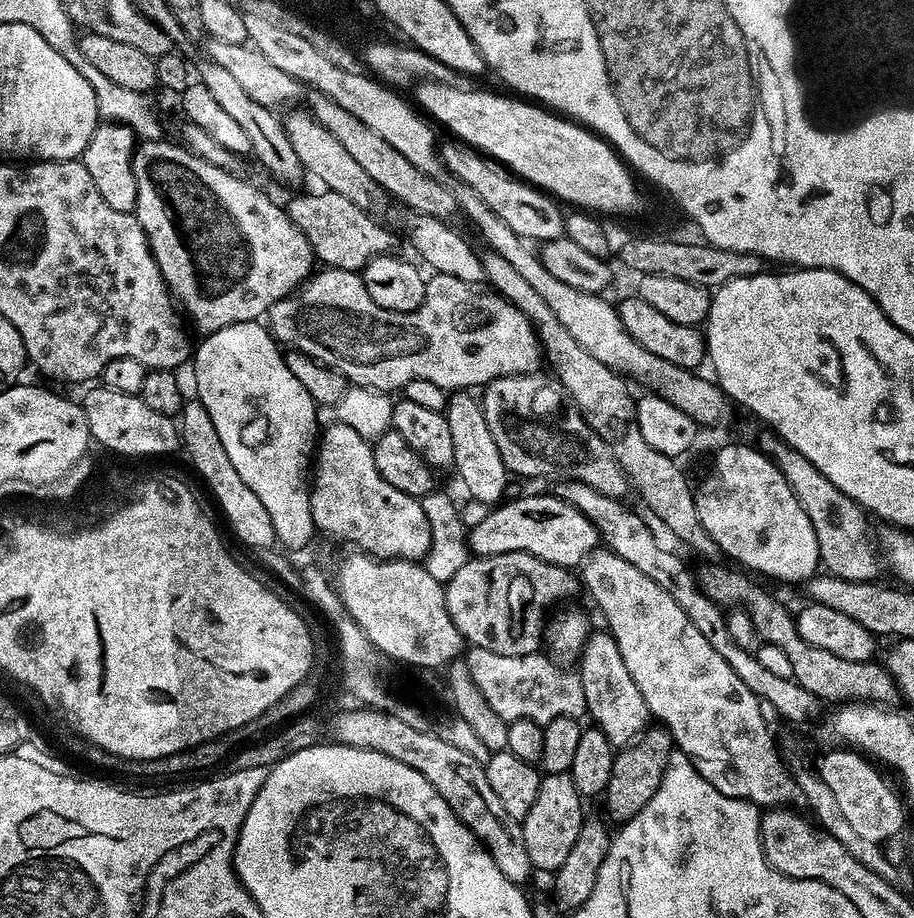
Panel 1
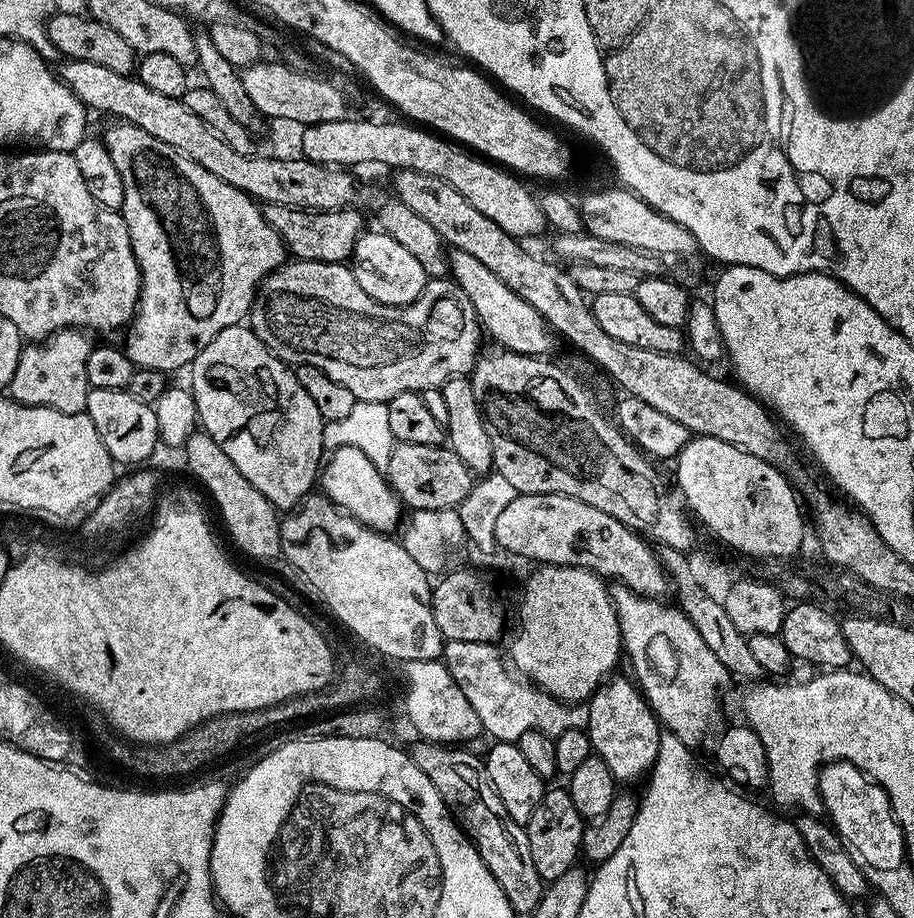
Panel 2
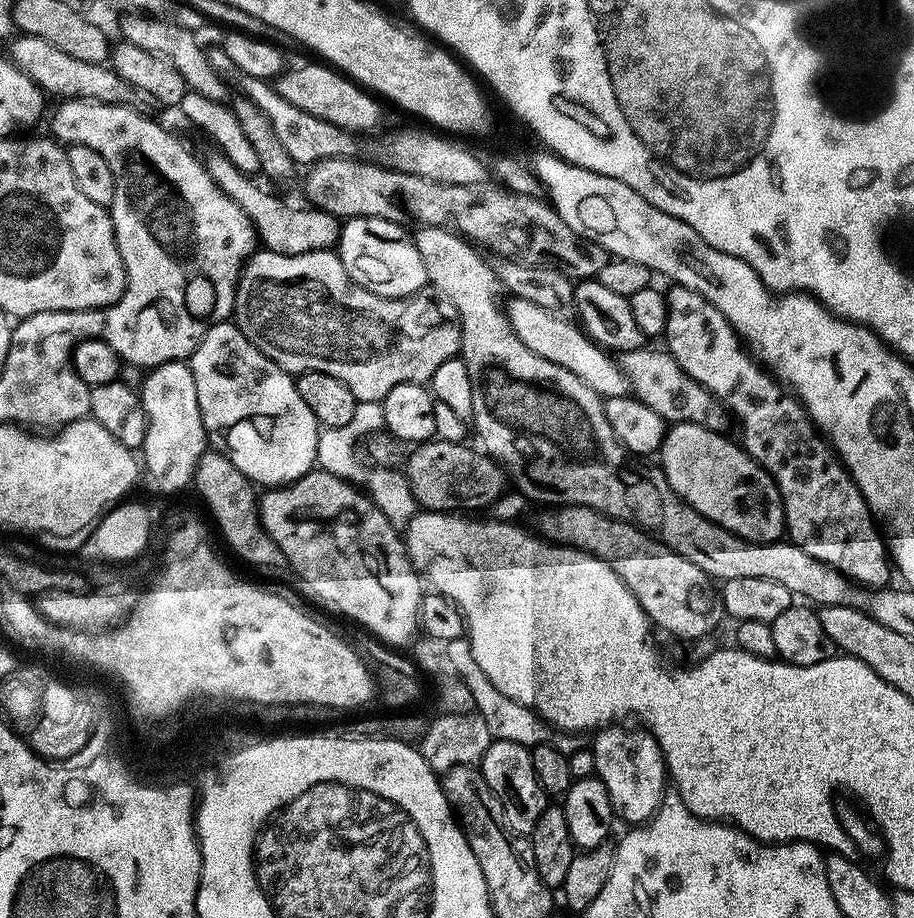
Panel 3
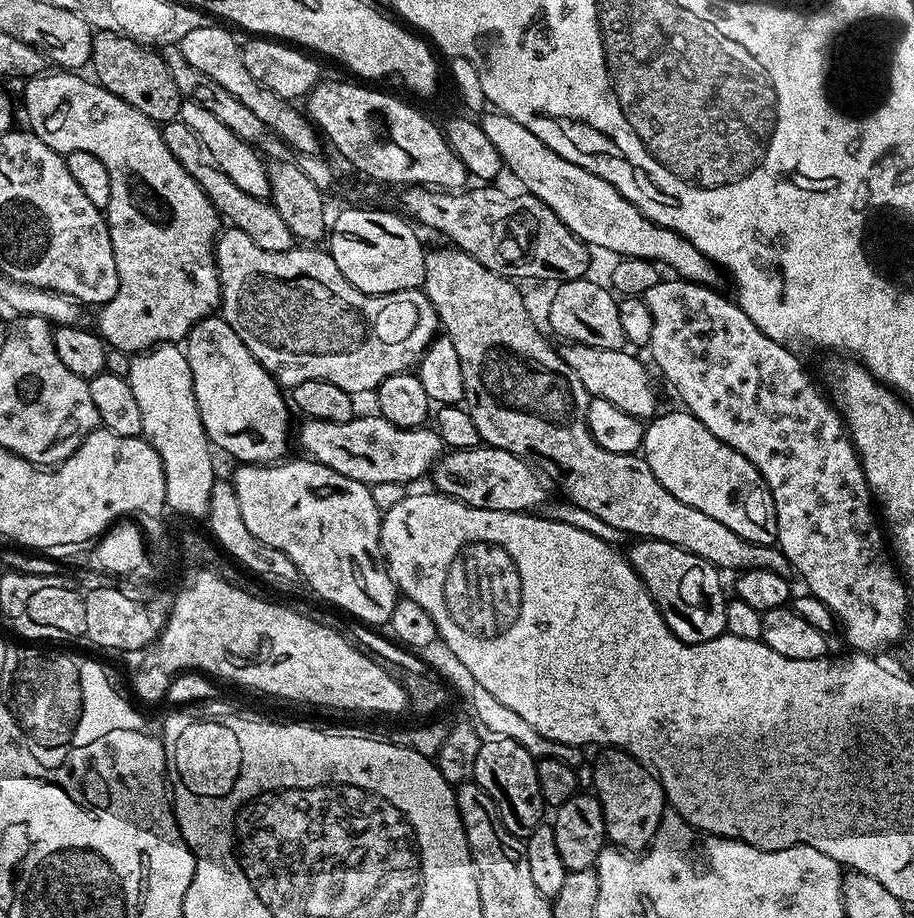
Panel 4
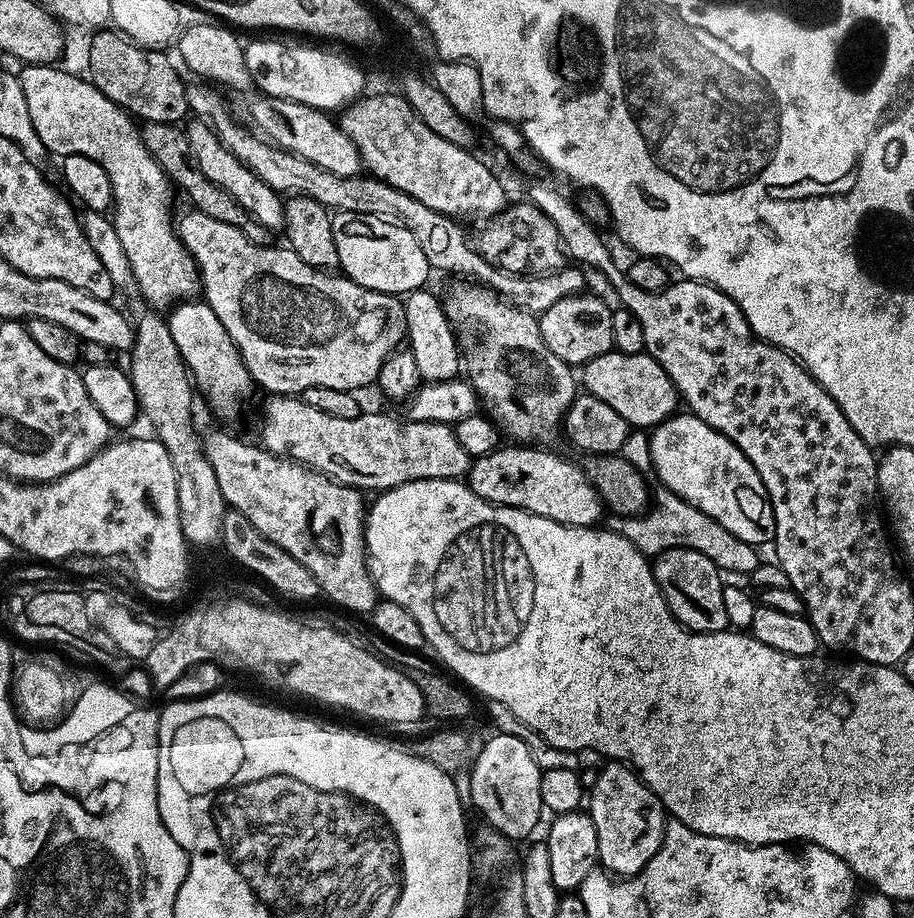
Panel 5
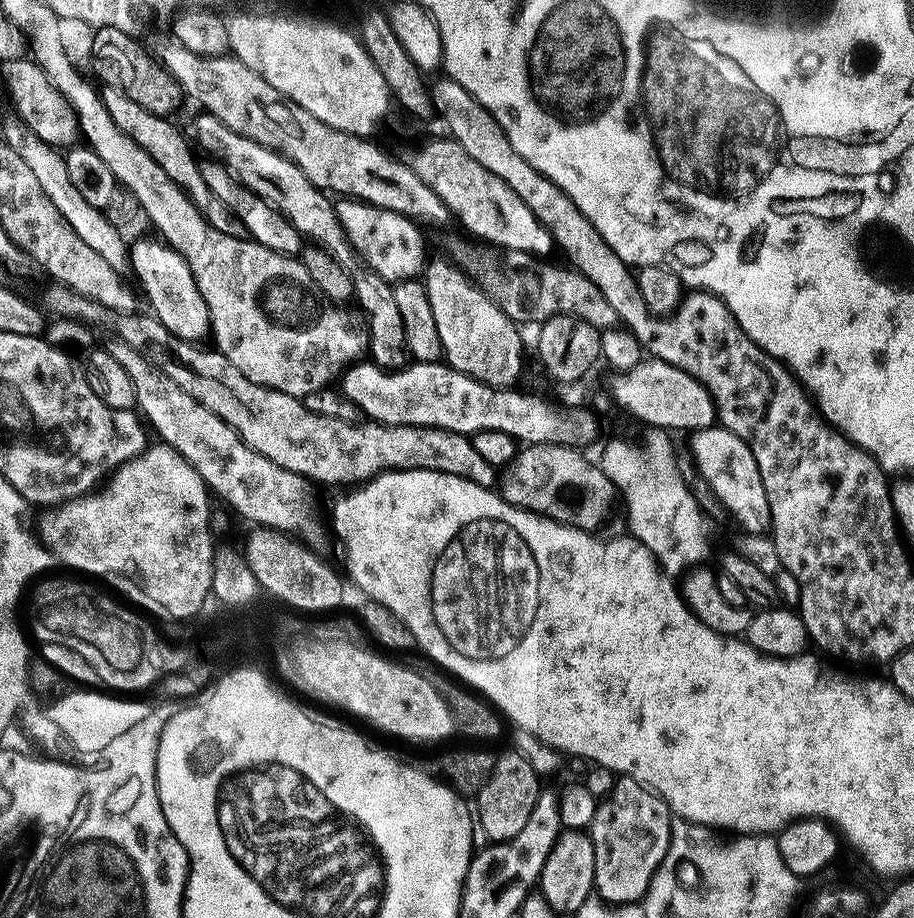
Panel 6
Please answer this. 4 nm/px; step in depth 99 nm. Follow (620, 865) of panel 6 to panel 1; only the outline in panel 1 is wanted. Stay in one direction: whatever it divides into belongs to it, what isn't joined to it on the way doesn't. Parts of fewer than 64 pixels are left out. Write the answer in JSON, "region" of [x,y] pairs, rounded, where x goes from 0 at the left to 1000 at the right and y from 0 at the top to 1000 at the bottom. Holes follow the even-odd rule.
{"region":[[[649,687],[639,700],[632,716],[632,733],[636,739],[638,755],[641,756],[642,779],[651,792],[663,800],[671,816],[686,815],[695,808],[710,792],[711,781],[707,760],[694,747],[694,739],[689,739],[689,730],[685,730],[685,721],[681,721],[681,708],[676,708],[676,699],[672,699],[668,688]]]}

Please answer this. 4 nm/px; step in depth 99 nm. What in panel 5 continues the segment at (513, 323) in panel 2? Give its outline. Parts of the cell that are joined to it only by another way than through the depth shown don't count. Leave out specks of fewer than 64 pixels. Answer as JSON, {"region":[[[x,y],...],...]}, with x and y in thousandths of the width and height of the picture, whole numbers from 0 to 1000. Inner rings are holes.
{"region":[[[671,381],[638,397],[637,405],[638,426],[676,447],[693,467],[712,468],[741,448],[742,428],[735,413],[717,390],[705,383],[681,386]]]}

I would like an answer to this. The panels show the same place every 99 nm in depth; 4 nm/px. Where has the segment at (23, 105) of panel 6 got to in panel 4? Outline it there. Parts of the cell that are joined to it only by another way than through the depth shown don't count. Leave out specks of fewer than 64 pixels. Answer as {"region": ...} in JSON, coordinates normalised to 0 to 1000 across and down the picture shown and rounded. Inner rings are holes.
{"region":[[[79,76],[57,77],[61,78],[55,80],[56,77],[54,77],[51,81],[36,83],[25,88],[26,122],[31,125],[30,138],[38,148],[46,150],[46,155],[50,155],[50,159],[55,159],[63,167],[93,166],[94,168],[103,168],[103,172],[107,172],[112,176],[112,181],[116,181],[116,190],[120,190],[120,220],[116,228],[116,239],[118,254],[123,260],[125,285],[129,290],[131,310],[129,312],[129,320],[125,320],[123,328],[106,339],[109,341],[105,344],[105,353],[103,352],[104,361],[115,375],[141,386],[154,385],[170,376],[200,371],[218,349],[233,343],[241,334],[241,296],[236,293],[235,269],[239,254],[243,248],[243,236],[236,231],[236,225],[230,220],[230,216],[221,207],[221,203],[217,203],[217,198],[212,198],[212,194],[204,187],[195,176],[195,172],[190,172],[190,168],[186,168],[186,159],[182,159],[179,145],[171,133],[151,118],[140,113],[133,107],[127,106],[125,101],[106,90],[104,86],[97,85],[95,87],[94,84],[88,83],[92,81],[84,81]]]}

